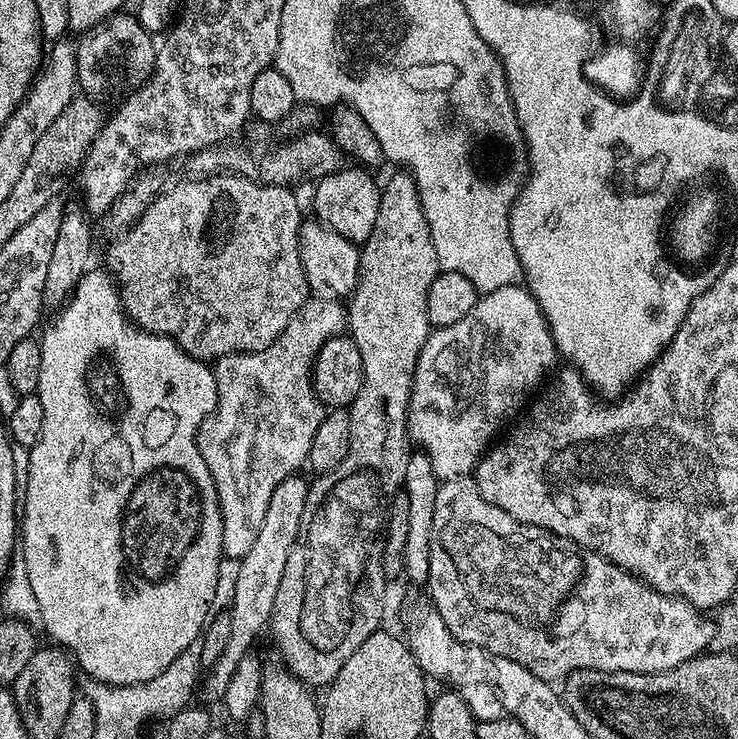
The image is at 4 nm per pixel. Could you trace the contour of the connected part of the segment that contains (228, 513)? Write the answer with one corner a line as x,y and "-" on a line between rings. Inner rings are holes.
309,298
300,307
298,314
290,318
286,330
257,352
237,352
235,356
221,356
215,361
216,409
205,418
196,435
198,450
210,466
210,478
218,490
218,502
222,510
222,550
230,560
241,560
258,539
258,530
266,519
266,506
274,490
300,467
308,463
310,442
322,423
326,408
320,403
312,389
312,363
316,361
318,350
330,338
341,335
346,328
346,308
336,298

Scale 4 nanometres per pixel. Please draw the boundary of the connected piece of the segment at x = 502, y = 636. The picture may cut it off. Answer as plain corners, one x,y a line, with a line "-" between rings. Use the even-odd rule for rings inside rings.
461,478
459,480
445,480
438,490
438,502
434,502
434,530
430,538
430,574
426,581
426,587
432,597
430,603
433,608
442,614
442,622
446,622
446,630
458,638
458,642
472,644
476,648
482,648
485,652
491,652
493,656
505,656
508,660
518,662
518,666
526,666
530,674
549,682
563,681
565,676
574,670
602,670
603,672
669,672
684,664
687,660
693,660
701,655
704,648
718,632
717,625
707,620
701,609
693,604
687,604
679,596
664,596
658,590
654,590
646,581
632,575
625,568
599,556
597,552
586,550
578,546
574,541
556,536
553,532
542,530
538,526
530,526
510,518
506,510
498,510
498,506
490,506
486,498
478,490
475,479

